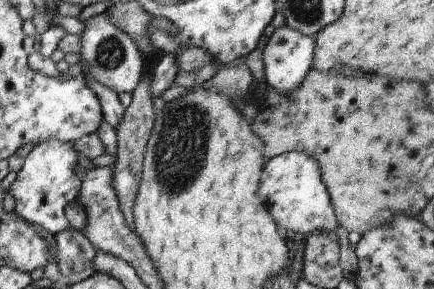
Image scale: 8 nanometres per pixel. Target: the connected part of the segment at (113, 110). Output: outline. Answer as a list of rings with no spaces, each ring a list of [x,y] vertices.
[[[84,58],[79,59],[79,64],[83,71],[82,77],[85,83],[97,92],[97,98],[101,102],[101,110],[104,112],[104,121],[116,127],[125,112],[125,107],[120,103],[118,93],[106,87],[100,80],[89,76],[89,65]]]

